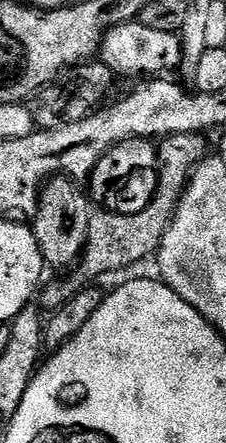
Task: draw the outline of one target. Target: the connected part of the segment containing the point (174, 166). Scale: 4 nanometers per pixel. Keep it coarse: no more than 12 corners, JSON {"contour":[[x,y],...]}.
{"contour":[[201,132],[157,145],[158,189],[139,212],[95,211],[83,273],[47,283],[43,309],[65,306],[86,276],[151,259],[194,167]]}

